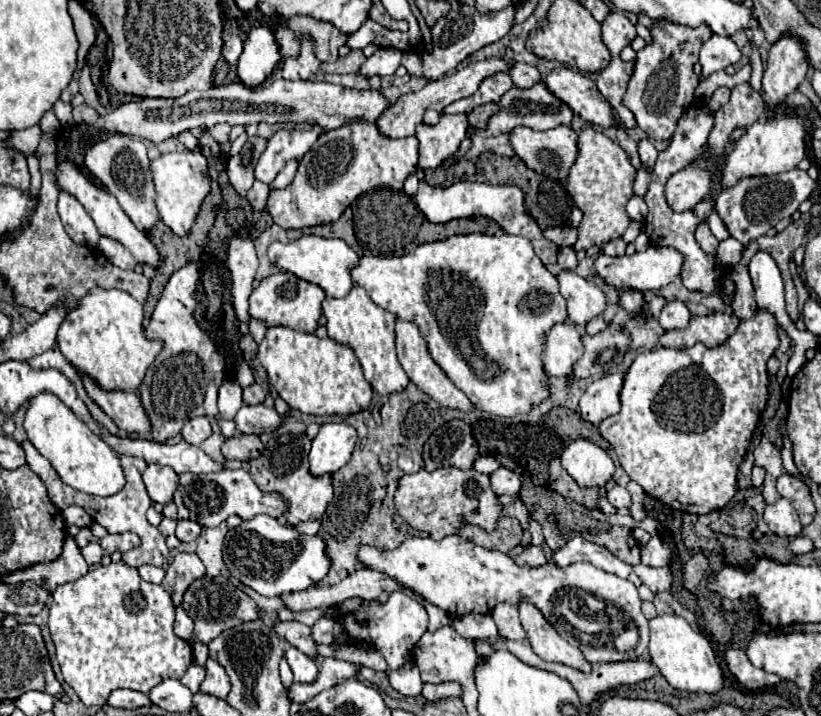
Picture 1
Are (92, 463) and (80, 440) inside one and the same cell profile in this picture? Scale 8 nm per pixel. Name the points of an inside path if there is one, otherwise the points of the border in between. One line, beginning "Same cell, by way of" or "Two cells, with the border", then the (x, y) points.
Same cell, by way of (86, 452)

